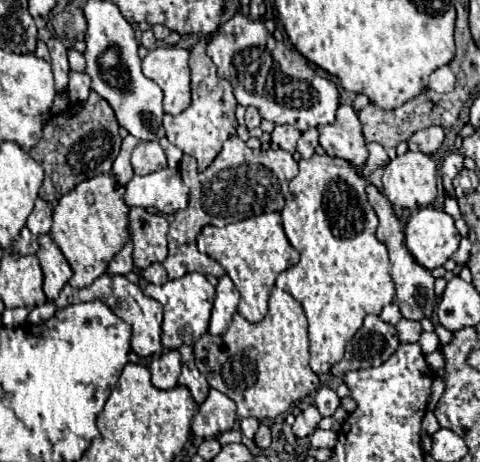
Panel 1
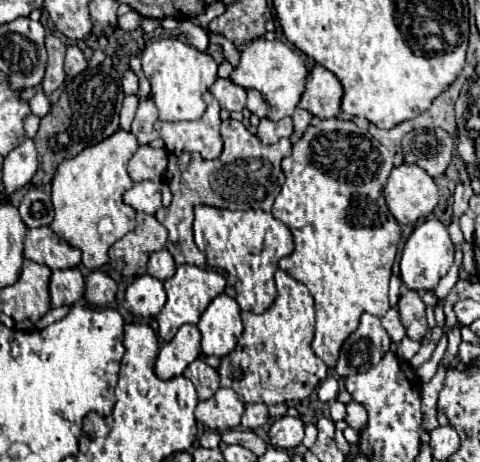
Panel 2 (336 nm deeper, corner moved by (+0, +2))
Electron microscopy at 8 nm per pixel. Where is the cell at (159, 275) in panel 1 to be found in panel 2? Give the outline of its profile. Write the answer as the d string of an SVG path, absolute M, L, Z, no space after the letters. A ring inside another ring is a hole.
M167 248L159 250L159 252L153 252L149 256L149 266L147 266L147 274L151 274L153 278L157 280L169 280L173 274L175 274L177 266L175 266L175 260L171 256L171 252Z

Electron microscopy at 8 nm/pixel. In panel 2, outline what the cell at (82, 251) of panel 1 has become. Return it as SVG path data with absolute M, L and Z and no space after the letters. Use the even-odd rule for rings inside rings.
M119 128L115 134L107 136L95 146L83 148L77 156L67 158L59 164L55 176L53 176L53 208L55 218L51 222L51 230L65 238L71 246L79 248L83 252L83 264L89 270L103 268L109 256L105 252L127 232L135 228L135 210L123 202L123 192L133 186L131 176L127 174L127 164L135 150L139 148L139 142L133 132L127 132ZM109 216L111 218L111 232L101 234L99 232L99 220Z

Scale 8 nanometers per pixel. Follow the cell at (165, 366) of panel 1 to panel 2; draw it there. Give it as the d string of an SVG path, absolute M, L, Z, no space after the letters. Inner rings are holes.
M183 324L179 332L173 336L171 342L167 342L155 362L155 374L161 380L169 380L173 376L183 374L183 370L201 356L199 350L201 344L201 332L195 324Z

